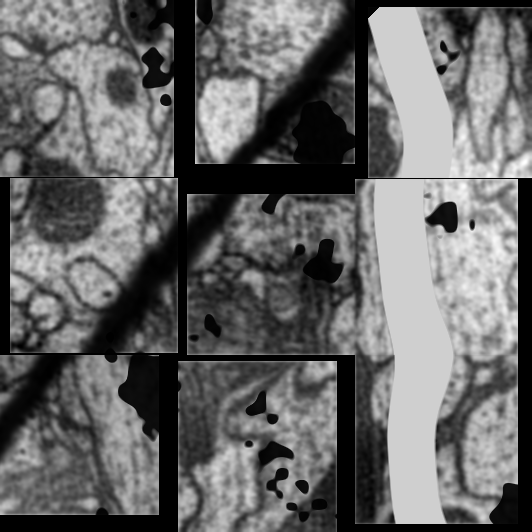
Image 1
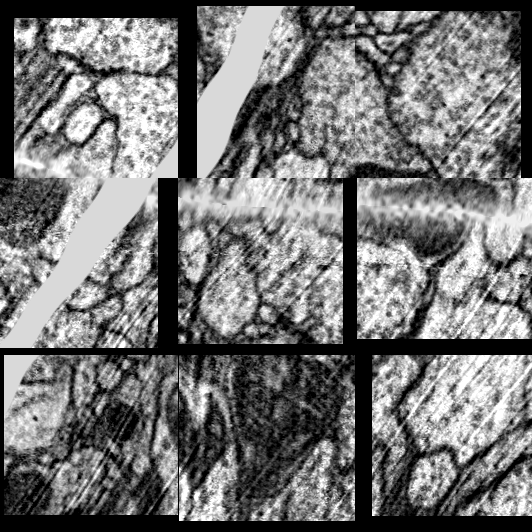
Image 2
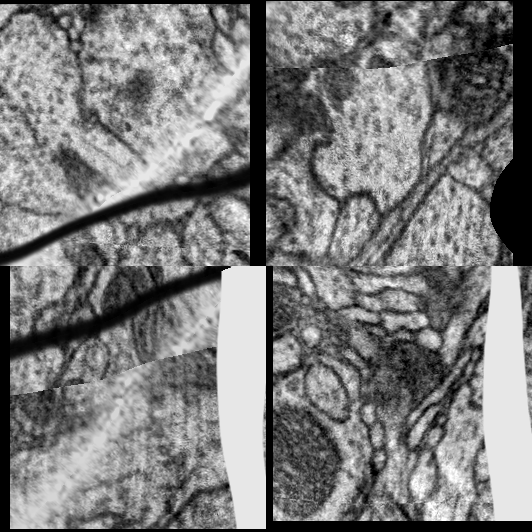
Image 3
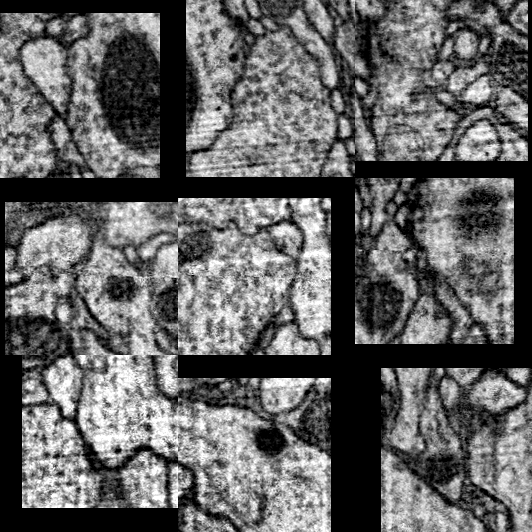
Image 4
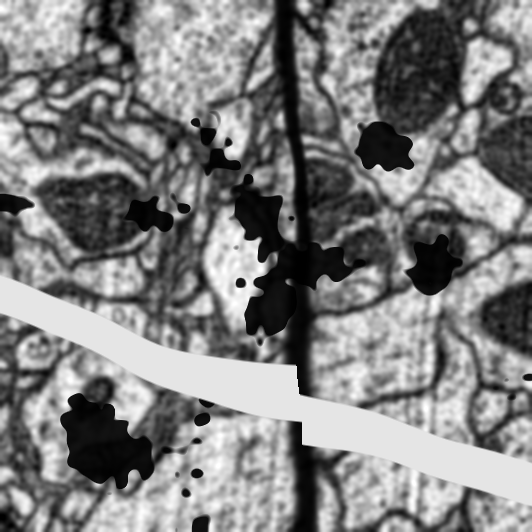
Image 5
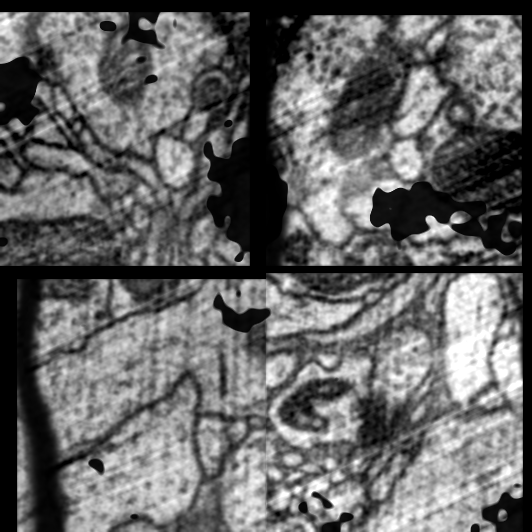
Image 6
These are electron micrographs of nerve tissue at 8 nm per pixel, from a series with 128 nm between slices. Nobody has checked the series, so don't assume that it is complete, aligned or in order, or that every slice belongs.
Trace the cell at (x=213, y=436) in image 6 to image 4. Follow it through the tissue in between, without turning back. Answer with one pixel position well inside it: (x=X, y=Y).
(x=64, y=379)

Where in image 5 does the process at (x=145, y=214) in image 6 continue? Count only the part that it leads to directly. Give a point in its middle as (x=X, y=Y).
(x=173, y=184)

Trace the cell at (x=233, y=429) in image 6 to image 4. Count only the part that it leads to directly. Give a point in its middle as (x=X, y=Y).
(x=29, y=390)

